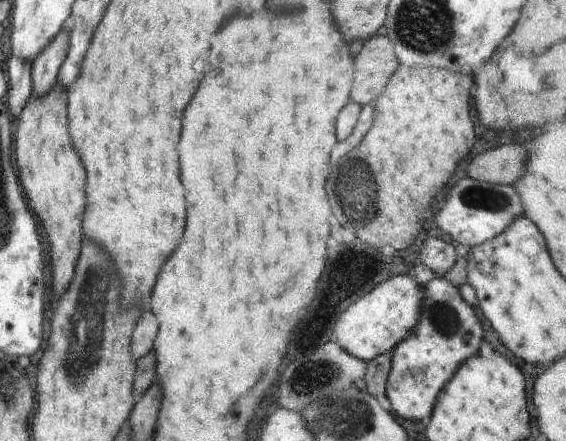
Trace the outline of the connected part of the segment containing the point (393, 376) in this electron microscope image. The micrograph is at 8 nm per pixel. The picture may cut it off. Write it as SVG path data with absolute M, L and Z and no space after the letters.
M445 278L432 279L424 286L422 315L412 335L394 349L386 395L398 417L428 421L442 388L454 377L462 363L479 353L482 325L473 307L460 295L459 288Z

